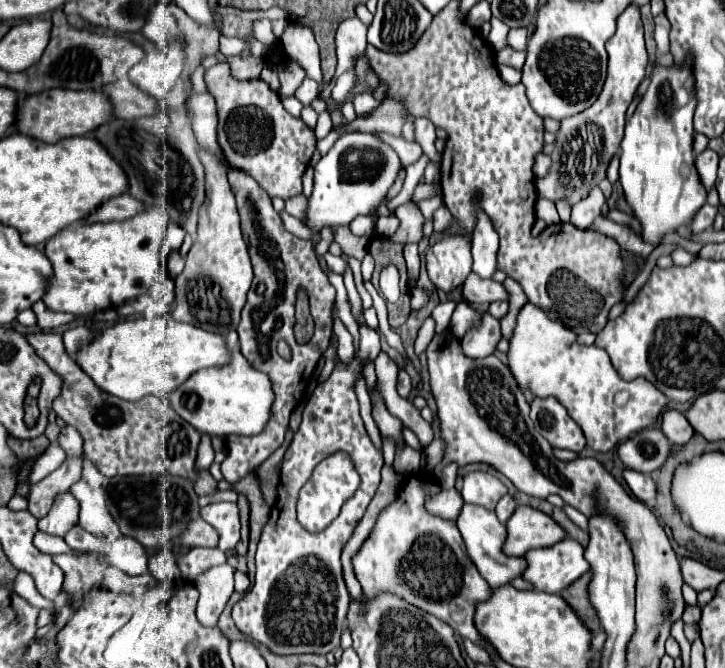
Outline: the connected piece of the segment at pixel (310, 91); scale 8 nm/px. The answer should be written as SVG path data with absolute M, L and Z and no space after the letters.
M306 77L301 86L296 90L294 96L296 96L304 106L308 106L310 102L314 102L314 100L318 98L318 83Z

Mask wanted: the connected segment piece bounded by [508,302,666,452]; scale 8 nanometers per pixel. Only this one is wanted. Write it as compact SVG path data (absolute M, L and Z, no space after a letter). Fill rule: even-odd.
M526 302L518 312L508 348L508 368L522 390L530 390L538 398L556 398L582 428L588 446L598 452L608 452L634 432L652 426L666 408L666 396L646 378L636 378L632 382L622 380L606 350L578 344L572 330L550 320L548 314L532 302ZM620 392L628 394L626 402L616 400Z

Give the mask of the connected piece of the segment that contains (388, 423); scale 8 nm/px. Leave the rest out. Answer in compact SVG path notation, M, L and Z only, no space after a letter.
M376 390L374 396L372 396L372 416L374 416L374 420L376 420L382 436L392 436L392 438L396 440L396 444L404 444L404 440L402 440L402 436L400 436L400 432L402 432L404 426L402 426L402 422L400 422L398 418L394 418L394 416L386 410L386 406L384 406L378 390Z

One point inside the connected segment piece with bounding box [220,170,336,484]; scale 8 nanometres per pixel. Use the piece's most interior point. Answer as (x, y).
(282, 262)

